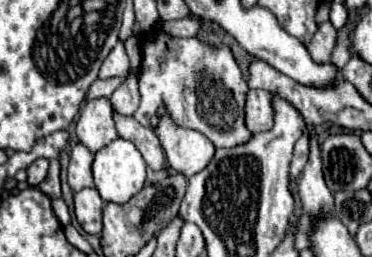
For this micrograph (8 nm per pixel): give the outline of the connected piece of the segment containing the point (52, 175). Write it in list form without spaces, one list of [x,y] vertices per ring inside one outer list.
[[[58,159],[50,161],[50,169],[48,169],[44,183],[40,183],[36,188],[40,189],[44,195],[48,195],[50,199],[60,197],[60,163],[58,163]]]

